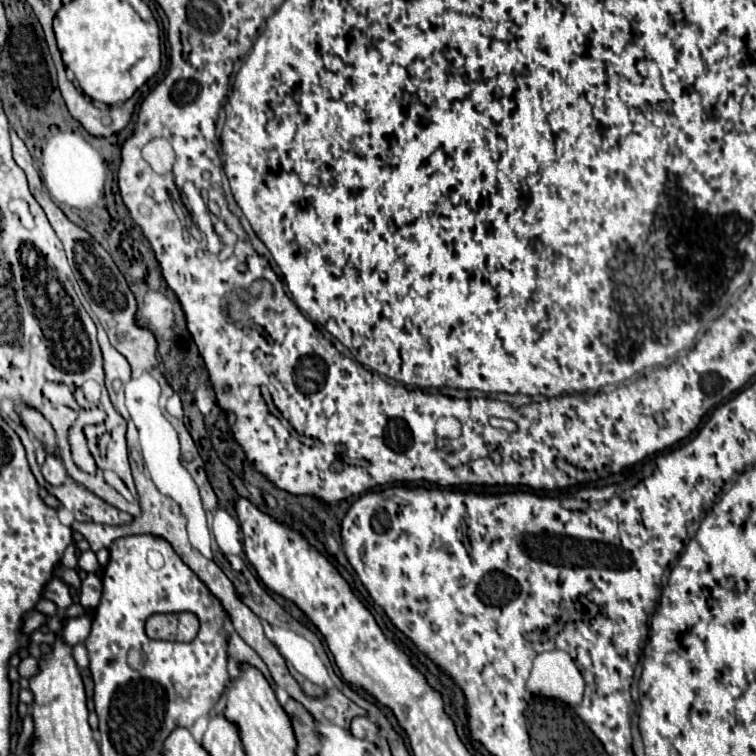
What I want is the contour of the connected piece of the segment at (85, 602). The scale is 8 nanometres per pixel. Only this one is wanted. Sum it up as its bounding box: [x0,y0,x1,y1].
[80,574,102,608]

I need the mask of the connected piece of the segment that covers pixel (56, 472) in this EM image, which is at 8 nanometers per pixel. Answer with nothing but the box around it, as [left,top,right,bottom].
[42,456,66,486]

